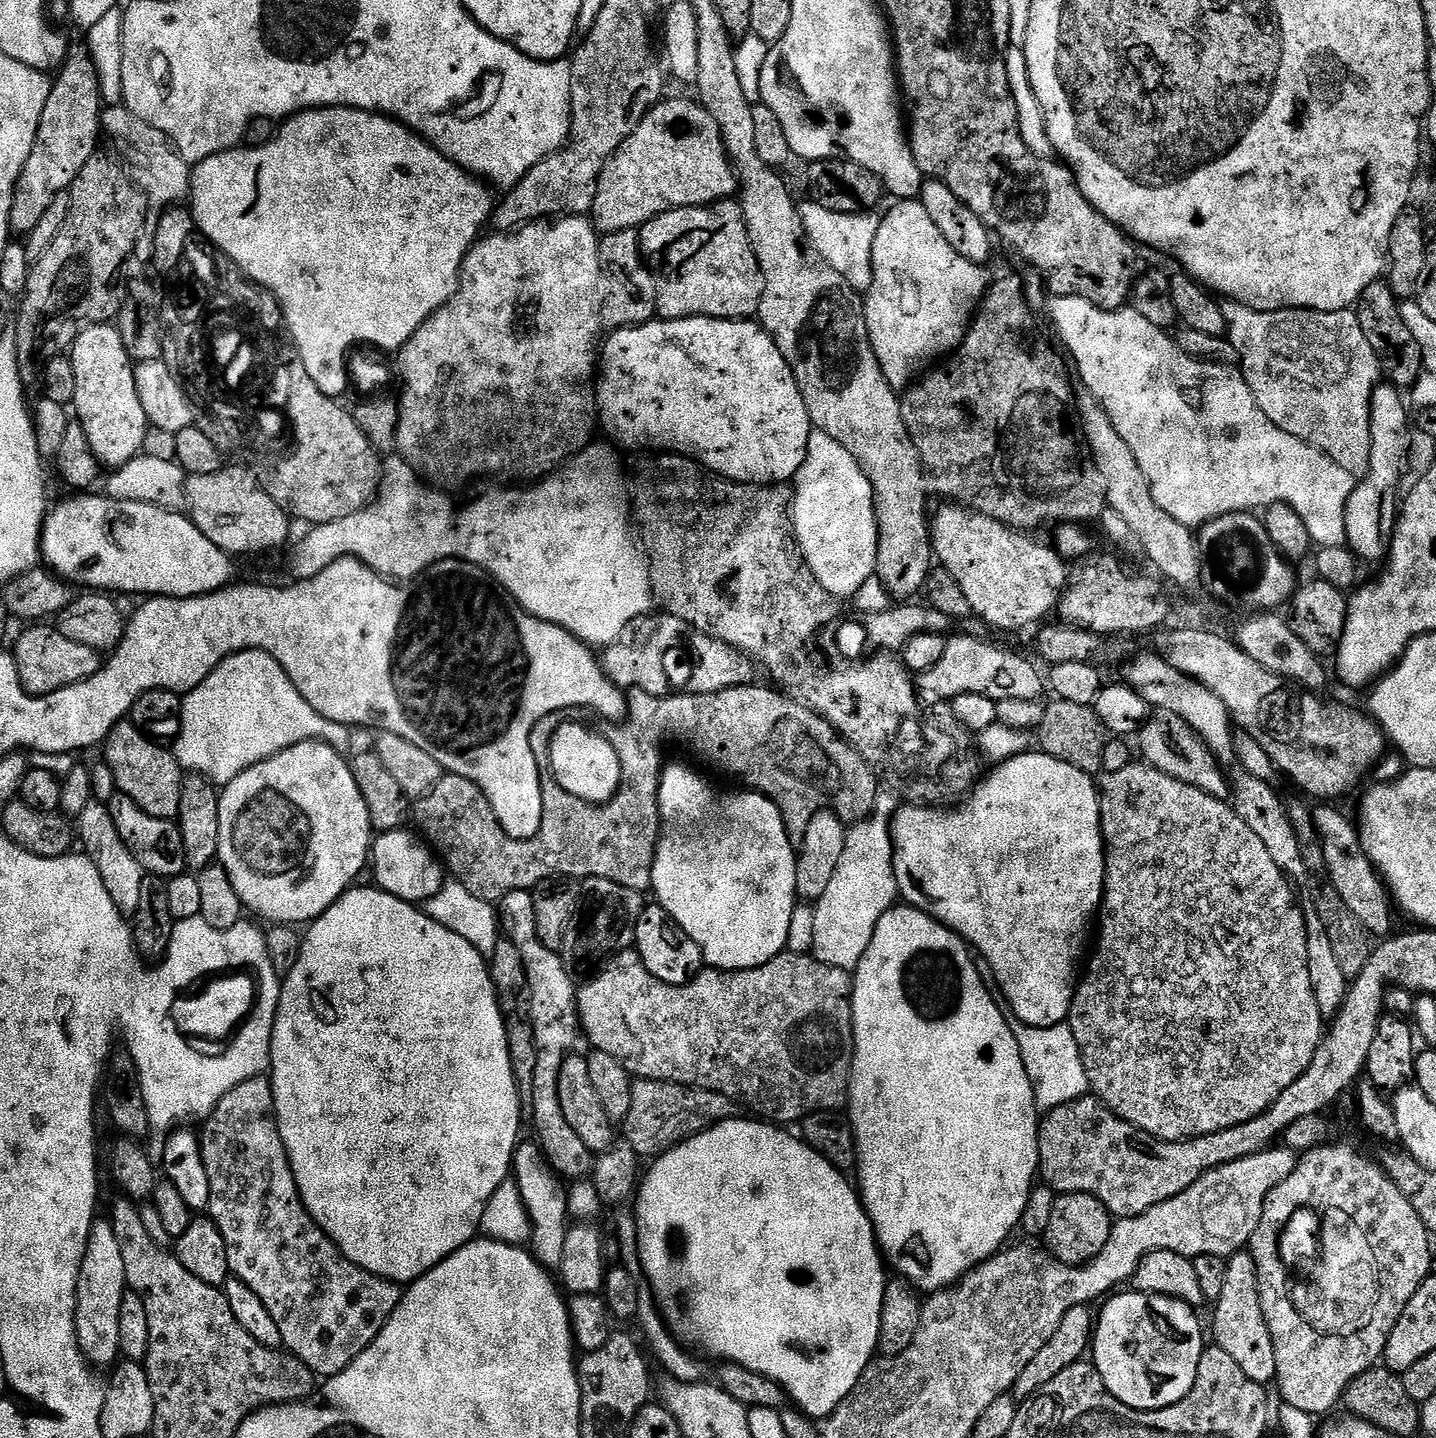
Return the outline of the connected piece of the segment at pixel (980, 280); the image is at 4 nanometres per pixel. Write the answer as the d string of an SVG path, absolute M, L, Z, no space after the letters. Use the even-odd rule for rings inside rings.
M919 199L893 204L893 208L883 214L874 240L873 282L866 293L864 313L882 374L892 388L904 390L917 378L923 377L937 363L935 360L939 356L947 357L960 347L990 287L990 279L981 265L962 258L962 254L942 238L938 226L934 226Z

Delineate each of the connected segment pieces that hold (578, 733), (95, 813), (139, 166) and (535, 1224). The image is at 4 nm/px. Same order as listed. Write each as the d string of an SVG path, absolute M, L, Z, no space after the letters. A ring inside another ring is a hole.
M564 724L556 732L556 772L554 778L560 788L574 798L582 798L588 804L603 806L615 798L626 775L622 767L622 756L600 732L584 724Z
M93 802L86 806L86 810L82 810L78 818L78 840L79 843L80 840L84 843L83 851L94 862L94 866L98 866L98 874L102 874L106 890L110 890L110 896L114 898L118 910L125 918L135 917L146 873L126 842L122 842L122 834L118 834L118 826L114 826L114 818L110 818L107 803Z
M108 106L102 113L102 132L107 139L109 136L116 143L117 150L121 152L119 155L130 169L130 175L137 185L145 189L152 188L150 200L153 205L176 206L189 199L192 168L180 157L180 153L168 136L162 134L162 130L150 126L150 122L142 122L142 118L138 118L138 114L131 112L127 106Z
M536 1142L521 1143L517 1147L512 1161L512 1172L516 1185L520 1187L524 1204L528 1207L528 1216L532 1219L530 1251L543 1268L559 1270L566 1251L566 1238L570 1227L569 1189L561 1176L552 1169L544 1153L540 1151L539 1143Z

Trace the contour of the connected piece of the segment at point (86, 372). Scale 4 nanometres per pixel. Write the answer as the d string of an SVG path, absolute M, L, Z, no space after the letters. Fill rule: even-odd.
M111 323L89 324L81 327L77 332L80 333L77 334L70 352L74 380L77 382L74 416L90 442L90 450L94 450L96 461L105 469L119 470L126 466L126 462L143 453L143 439L146 438L150 427L146 410L142 408L142 398L138 398L134 361L127 346L124 345L119 327Z

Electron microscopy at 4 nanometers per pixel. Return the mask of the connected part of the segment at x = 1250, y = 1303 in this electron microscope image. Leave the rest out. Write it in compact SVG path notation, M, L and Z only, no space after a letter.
M1241 1250L1228 1260L1226 1274L1226 1290L1222 1290L1222 1298L1215 1301L1216 1317L1210 1324L1210 1332L1216 1335L1215 1347L1226 1350L1238 1367L1246 1374L1246 1378L1254 1378L1254 1382L1268 1386L1276 1378L1276 1341L1273 1340L1260 1301L1260 1270L1251 1251Z

